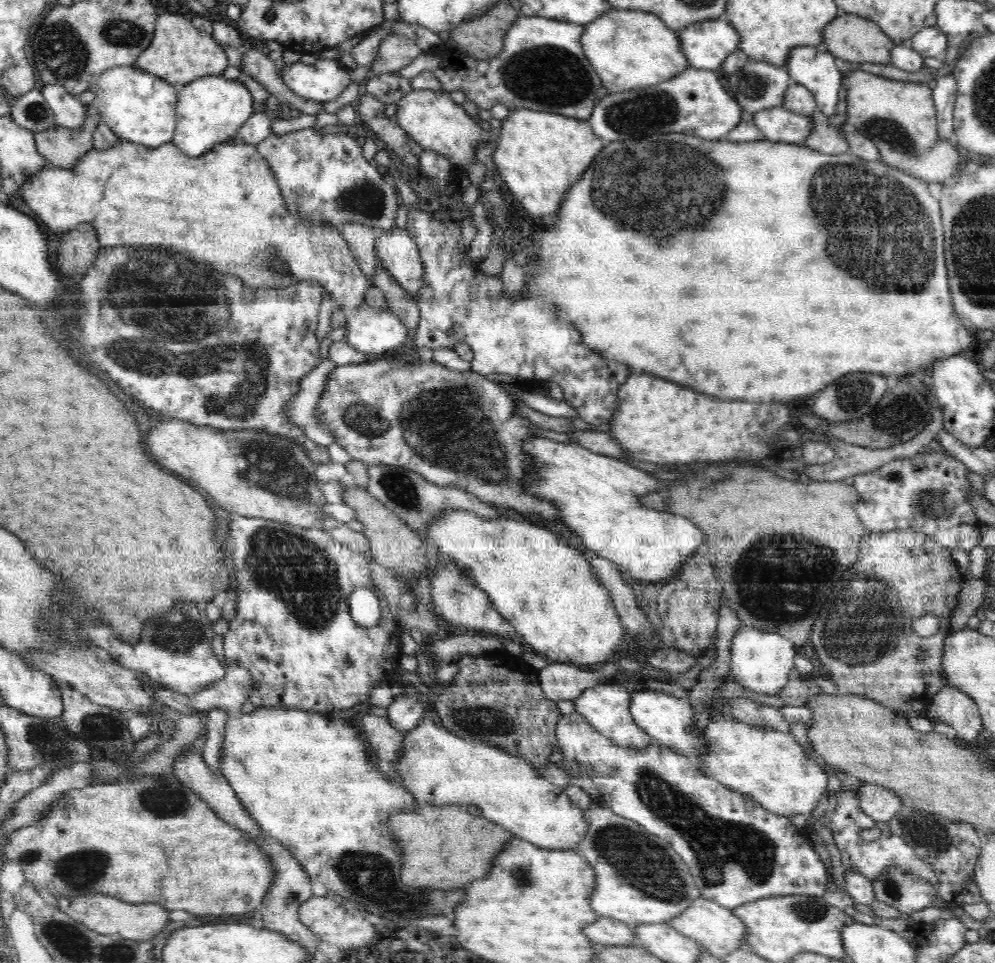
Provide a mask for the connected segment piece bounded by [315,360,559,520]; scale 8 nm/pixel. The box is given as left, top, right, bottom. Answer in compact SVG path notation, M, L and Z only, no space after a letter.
M378 360L378 362L370 361L370 364L352 363L334 367L329 377L325 380L324 390L315 406L315 414L317 414L317 420L329 428L329 431L335 438L335 442L343 446L344 450L348 451L348 454L351 454L351 458L358 459L367 465L401 466L420 474L420 476L434 485L440 484L440 486L467 490L480 501L489 505L494 504L494 507L514 508L518 512L530 512L530 514L554 520L556 516L559 518L559 507L555 506L551 499L538 498L535 494L531 494L530 490L527 490L527 478L535 476L539 467L534 458L531 458L531 455L527 454L526 450L523 450L523 442L527 440L528 436L532 436L532 422L528 422L526 418L516 416L514 404L516 404L516 398L506 394L504 388L500 388L496 381L490 382L490 380L486 380L485 376L480 376L480 374L472 370L460 372L447 366L440 366L438 362L434 366L432 364L422 364L420 366L420 362L418 364L404 364L404 362L388 364L388 360Z

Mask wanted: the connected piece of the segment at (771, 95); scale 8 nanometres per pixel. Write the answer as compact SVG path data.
M748 61L742 70L728 76L728 91L740 104L742 111L759 113L782 107L786 90L792 85L789 72L764 61Z

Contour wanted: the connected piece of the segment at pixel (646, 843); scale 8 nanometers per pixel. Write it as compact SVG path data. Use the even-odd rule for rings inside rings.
M591 806L584 814L591 825L575 850L595 871L590 903L591 909L600 917L631 926L668 924L702 896L689 867L667 840L648 833L641 824L622 818L606 807Z

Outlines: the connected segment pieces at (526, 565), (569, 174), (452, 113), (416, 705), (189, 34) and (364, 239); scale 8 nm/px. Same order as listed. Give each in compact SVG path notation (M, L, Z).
M449 510L431 524L424 540L446 554L458 568L467 569L476 587L489 596L496 613L515 628L518 640L536 653L544 652L549 661L596 664L610 660L612 654L622 648L626 630L618 620L607 588L596 579L592 564L584 560L584 555L570 548L552 531L514 518L487 519L464 510Z
M527 109L509 111L507 117L502 119L499 129L500 140L492 154L498 182L504 182L508 192L516 198L516 201L543 224L550 222L555 214L560 212L567 190L583 176L584 170L595 161L604 148L602 139L594 135L591 124L586 120L588 119L576 119L553 112Z
M414 90L408 92L398 103L395 116L397 123L420 146L434 153L440 153L448 157L448 161L455 168L466 168L470 162L474 162L476 144L480 140L490 142L490 132L484 132L478 128L478 124L464 112L463 106L458 106L449 94L433 92L433 90Z
M423 693L417 698L409 699L406 695L398 697L387 707L387 719L400 732L412 730L423 719L424 707L429 703Z
M165 13L157 18L148 48L132 66L158 76L176 88L182 88L203 77L222 75L228 67L228 60L221 45L212 36L194 27L191 20L180 14Z
M348 222L342 226L343 238L347 239L351 253L355 257L360 270L367 275L369 280L373 280L376 274L377 256L375 255L375 238L372 228L363 224Z

